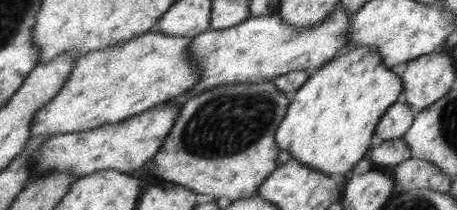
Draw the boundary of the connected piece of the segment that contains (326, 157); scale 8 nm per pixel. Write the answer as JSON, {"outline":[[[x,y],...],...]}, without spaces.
{"outline":[[[362,45],[340,56],[336,55],[316,71],[290,71],[274,78],[273,82],[278,89],[291,96],[286,116],[275,133],[278,147],[289,151],[302,165],[326,175],[341,173],[349,176],[351,169],[368,156],[377,123],[403,90],[401,76],[383,64],[382,57],[373,45]]]}

